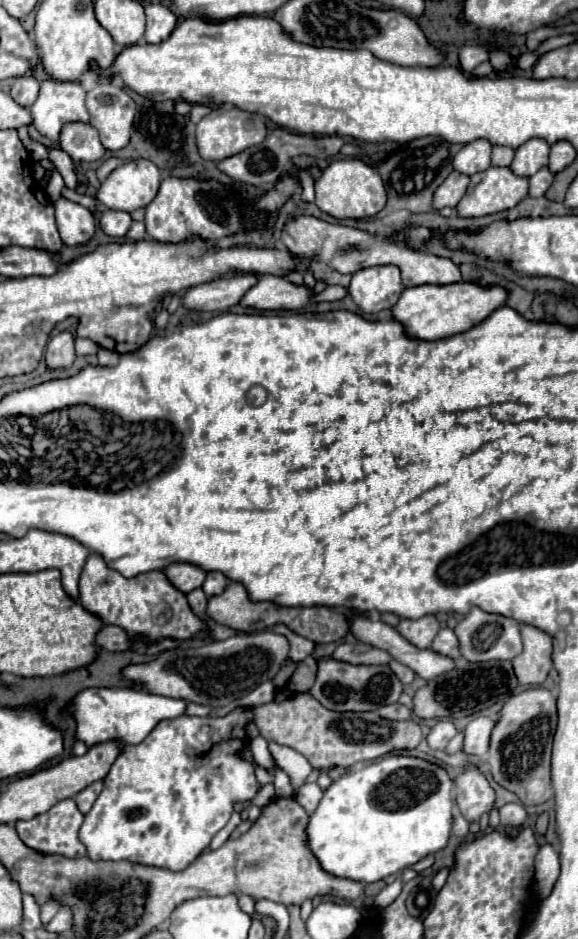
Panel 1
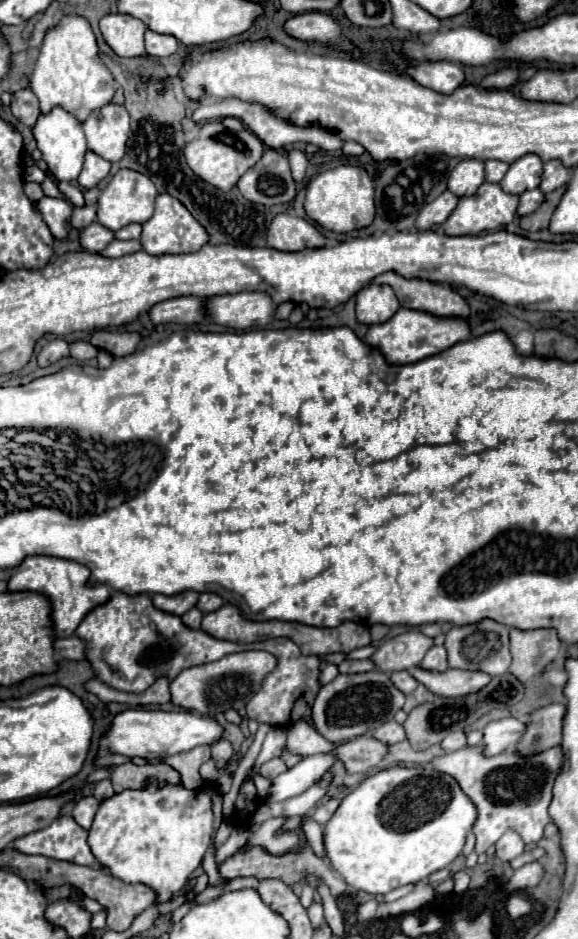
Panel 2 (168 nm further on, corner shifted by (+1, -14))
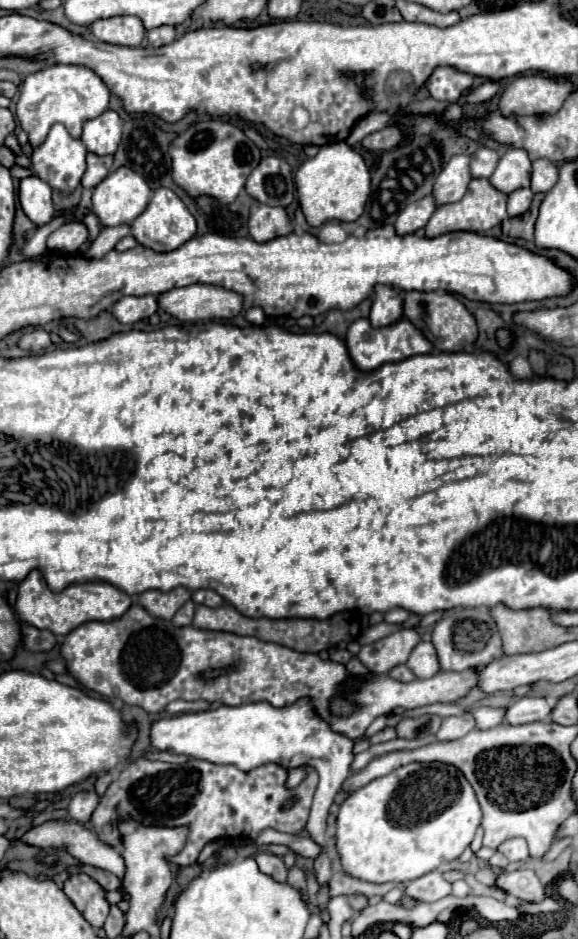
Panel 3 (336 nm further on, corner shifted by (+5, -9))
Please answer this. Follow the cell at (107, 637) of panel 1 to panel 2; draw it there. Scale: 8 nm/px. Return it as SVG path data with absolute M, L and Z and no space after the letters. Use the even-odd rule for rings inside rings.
M78 636L58 638L54 642L54 648L66 660L86 660L86 642L82 642Z

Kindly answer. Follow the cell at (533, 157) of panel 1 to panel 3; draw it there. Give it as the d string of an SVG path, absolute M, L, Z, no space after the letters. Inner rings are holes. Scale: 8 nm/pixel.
M512 147L500 157L500 161L490 177L490 183L498 191L508 195L516 189L530 185L530 171L532 171L532 163L530 163L526 151Z

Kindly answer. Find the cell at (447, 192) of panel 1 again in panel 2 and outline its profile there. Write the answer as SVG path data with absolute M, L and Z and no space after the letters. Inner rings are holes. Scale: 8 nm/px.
M450 190L442 192L434 202L430 202L422 208L422 212L418 214L418 220L416 220L416 228L428 230L434 224L444 224L448 220L448 216L452 214L452 210L456 208L456 204L458 204L458 196L454 196Z

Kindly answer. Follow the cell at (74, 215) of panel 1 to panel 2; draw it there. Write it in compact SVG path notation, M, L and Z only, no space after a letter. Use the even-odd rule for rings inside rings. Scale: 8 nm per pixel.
M44 196L36 206L42 212L52 236L58 240L68 240L72 206L66 200L56 200L56 198L48 198L48 196Z

